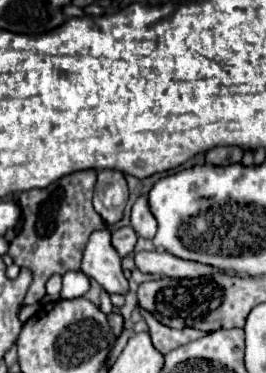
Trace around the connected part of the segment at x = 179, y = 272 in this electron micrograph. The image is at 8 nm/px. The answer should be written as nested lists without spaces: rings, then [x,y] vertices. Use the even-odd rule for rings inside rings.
[[[138,252],[134,256],[136,268],[144,274],[158,274],[158,276],[168,276],[168,278],[200,278],[206,274],[216,272],[216,268],[192,262],[192,260],[182,260],[170,252]]]

